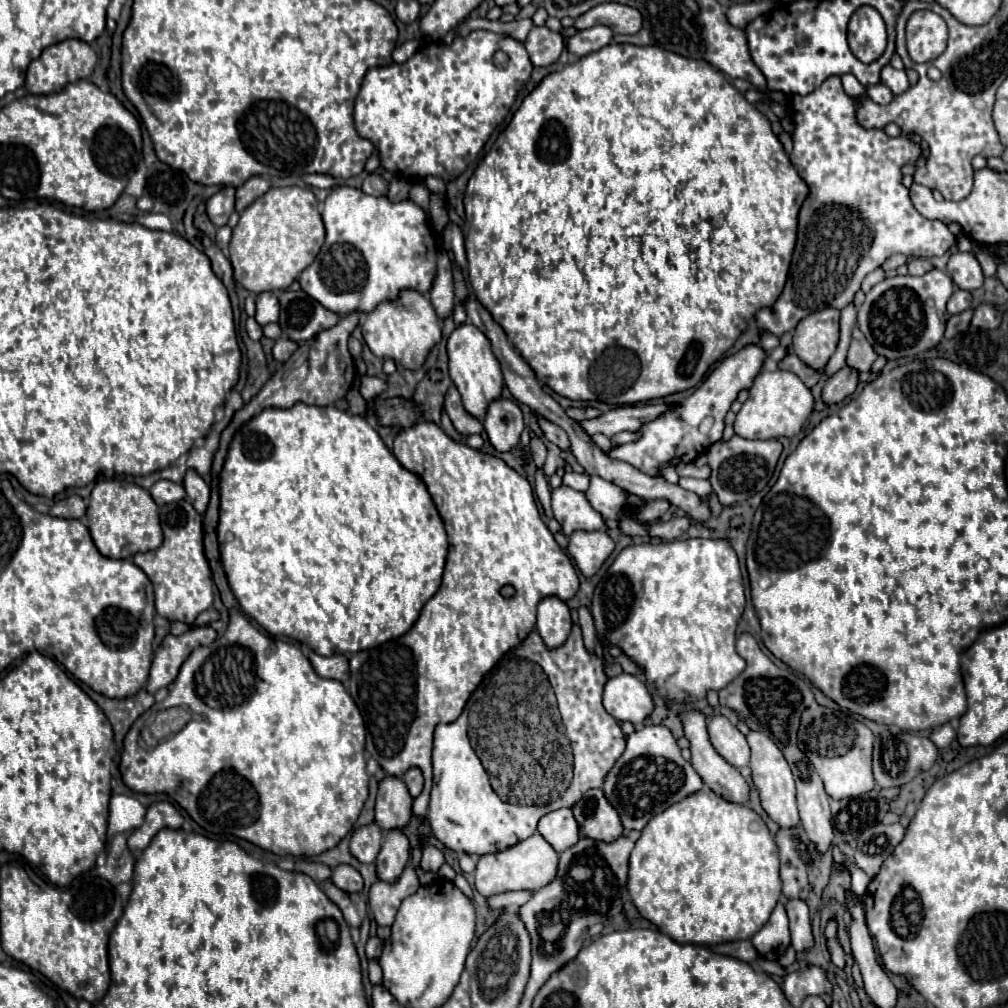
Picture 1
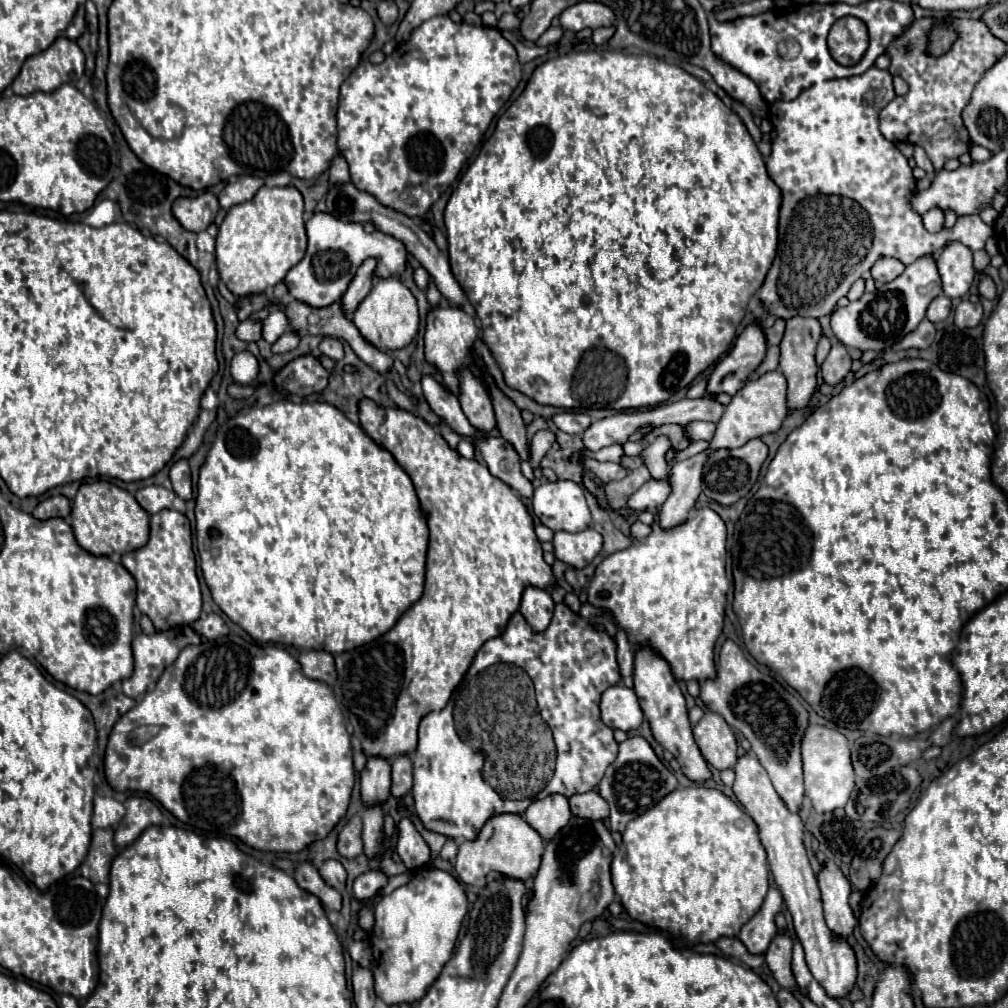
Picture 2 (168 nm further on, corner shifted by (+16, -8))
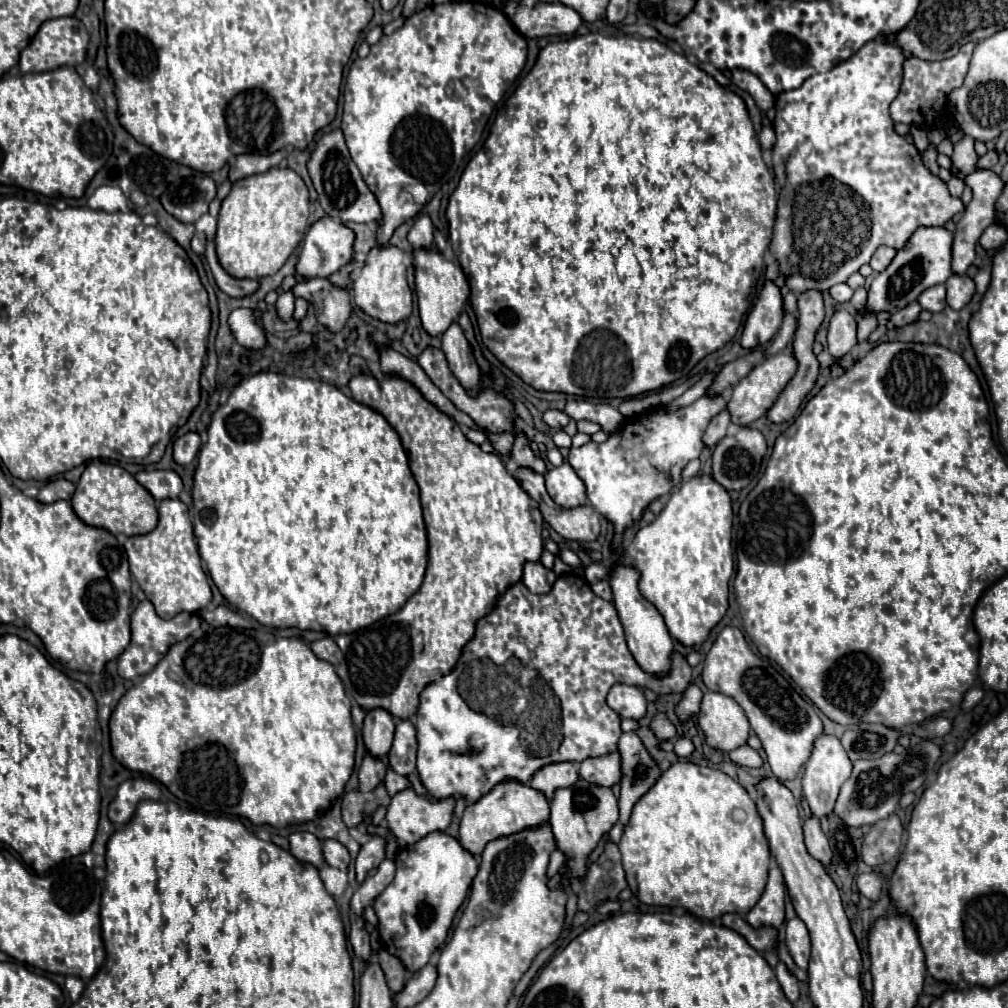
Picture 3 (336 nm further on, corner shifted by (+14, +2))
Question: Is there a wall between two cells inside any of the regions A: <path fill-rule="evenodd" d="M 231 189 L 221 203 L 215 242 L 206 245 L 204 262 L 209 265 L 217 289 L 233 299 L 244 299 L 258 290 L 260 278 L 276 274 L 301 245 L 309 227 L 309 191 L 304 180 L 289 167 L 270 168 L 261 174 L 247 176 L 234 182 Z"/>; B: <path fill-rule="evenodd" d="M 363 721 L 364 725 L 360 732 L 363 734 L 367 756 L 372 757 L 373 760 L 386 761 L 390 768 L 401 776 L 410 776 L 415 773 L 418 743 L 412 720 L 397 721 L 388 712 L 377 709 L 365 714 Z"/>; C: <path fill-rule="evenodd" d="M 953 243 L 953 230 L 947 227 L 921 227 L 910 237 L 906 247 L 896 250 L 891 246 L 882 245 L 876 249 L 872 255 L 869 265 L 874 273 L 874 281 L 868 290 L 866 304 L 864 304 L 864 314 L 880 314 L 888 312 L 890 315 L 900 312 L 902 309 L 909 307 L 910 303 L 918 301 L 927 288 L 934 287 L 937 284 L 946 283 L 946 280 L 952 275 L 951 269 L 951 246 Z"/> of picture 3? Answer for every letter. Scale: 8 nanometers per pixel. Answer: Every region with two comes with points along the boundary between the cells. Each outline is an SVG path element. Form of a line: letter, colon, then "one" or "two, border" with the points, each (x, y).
A: two, border (214, 242), (214, 252), (217, 260), (227, 273), (233, 277), (247, 277), (257, 281)
B: two, border (397, 721), (391, 747), (385, 757), (386, 760)
C: two, border (897, 250), (889, 264), (882, 271), (874, 274)

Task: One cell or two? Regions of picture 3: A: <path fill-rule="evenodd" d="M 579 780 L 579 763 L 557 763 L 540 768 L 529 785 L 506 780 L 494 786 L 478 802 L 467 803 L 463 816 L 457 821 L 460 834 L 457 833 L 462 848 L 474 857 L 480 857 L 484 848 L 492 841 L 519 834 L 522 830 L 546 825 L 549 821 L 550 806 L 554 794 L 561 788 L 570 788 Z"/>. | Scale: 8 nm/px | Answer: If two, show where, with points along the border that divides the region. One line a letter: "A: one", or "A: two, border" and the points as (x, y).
A: two, border (529, 784), (539, 792), (549, 802)

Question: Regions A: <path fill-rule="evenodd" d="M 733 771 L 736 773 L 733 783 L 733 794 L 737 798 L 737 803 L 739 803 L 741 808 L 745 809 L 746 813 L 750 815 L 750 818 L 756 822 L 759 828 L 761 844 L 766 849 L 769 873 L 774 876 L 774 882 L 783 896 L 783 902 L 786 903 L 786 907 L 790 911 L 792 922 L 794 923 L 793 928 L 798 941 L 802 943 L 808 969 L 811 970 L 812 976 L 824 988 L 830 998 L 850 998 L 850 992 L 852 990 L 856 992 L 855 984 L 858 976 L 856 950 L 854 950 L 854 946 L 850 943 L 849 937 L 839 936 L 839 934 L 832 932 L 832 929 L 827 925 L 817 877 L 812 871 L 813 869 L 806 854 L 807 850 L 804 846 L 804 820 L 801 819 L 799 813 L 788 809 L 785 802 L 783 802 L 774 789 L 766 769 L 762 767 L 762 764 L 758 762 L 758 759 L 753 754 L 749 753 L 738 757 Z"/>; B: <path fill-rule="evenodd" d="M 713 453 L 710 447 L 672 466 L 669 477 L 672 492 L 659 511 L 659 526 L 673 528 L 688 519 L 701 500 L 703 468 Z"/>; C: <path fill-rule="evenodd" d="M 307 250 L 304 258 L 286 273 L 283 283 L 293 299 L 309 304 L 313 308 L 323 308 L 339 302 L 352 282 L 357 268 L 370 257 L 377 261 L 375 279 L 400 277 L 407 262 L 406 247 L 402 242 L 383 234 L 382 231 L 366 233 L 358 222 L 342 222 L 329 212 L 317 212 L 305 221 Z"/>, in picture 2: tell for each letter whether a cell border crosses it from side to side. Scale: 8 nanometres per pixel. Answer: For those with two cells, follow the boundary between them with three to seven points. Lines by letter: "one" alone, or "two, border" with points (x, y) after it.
A: one
B: one
C: one

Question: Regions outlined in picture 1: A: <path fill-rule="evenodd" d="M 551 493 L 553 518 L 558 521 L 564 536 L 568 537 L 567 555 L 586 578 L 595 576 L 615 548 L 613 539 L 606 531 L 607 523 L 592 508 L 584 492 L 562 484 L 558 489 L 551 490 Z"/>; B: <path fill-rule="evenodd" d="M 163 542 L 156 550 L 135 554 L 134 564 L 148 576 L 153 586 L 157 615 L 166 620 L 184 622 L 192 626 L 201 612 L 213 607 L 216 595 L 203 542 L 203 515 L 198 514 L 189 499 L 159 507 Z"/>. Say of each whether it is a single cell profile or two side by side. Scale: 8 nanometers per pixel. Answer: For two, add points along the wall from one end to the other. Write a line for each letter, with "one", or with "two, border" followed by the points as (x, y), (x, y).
A: two, border (605, 530), (577, 530), (568, 537)
B: one

